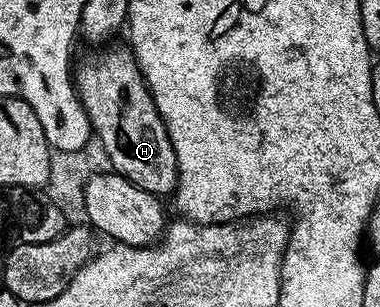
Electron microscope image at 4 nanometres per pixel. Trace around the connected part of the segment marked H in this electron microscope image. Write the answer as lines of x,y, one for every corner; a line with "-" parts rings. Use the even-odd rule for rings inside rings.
99,47
96,53
91,53
83,62
76,64
73,69
73,80
75,83
75,91
79,95
79,102
85,107
85,111
91,120
91,127
96,138
99,138
104,144
105,151
108,152
108,157
111,160
111,169
114,172
120,173
125,179
129,179
137,187
141,187
145,191
156,195
174,194
175,185
179,182
179,168
177,167
177,155
173,151
173,143
167,134
165,123
161,119
161,115
155,106
155,100
151,98
151,92
147,89
147,84
143,82
143,72
139,70
139,65
135,62
135,54
131,52
130,48
123,47
123,49
107,49
111,47

